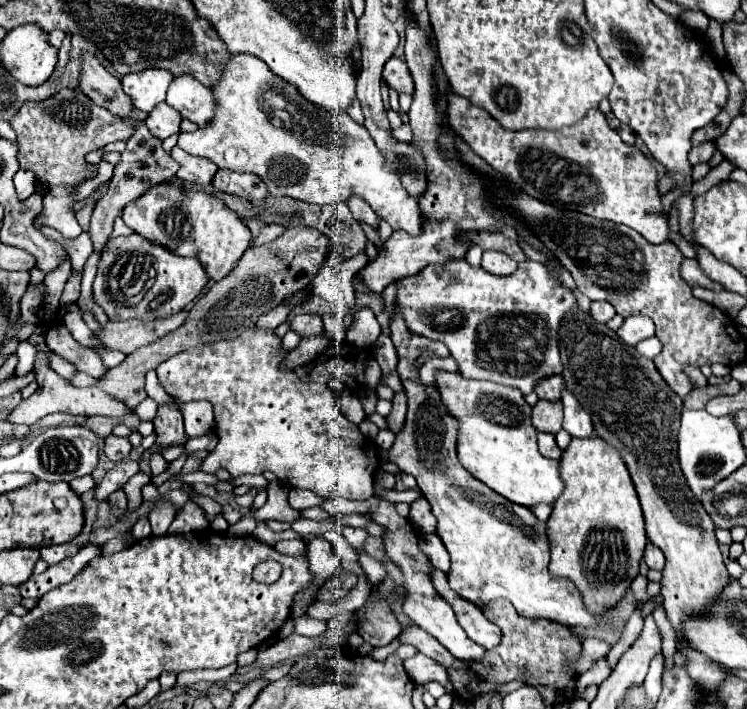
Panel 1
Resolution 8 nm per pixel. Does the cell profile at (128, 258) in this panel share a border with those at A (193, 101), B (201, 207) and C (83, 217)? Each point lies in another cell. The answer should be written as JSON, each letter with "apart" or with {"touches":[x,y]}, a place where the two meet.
{"A":"apart","B":{"touches":[173,252]},"C":"apart"}

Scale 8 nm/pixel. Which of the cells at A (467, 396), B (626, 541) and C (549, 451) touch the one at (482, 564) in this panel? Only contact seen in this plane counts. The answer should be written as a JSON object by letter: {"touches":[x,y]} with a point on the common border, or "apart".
{"A":{"touches":[459,460]},"B":{"touches":[566,578]},"C":"apart"}

